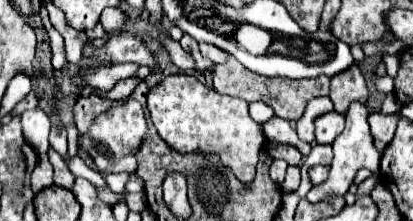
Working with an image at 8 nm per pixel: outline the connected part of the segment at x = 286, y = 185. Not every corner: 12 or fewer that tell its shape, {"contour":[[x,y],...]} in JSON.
{"contour":[[289,165],[281,191],[289,193],[301,183],[301,167]]}

